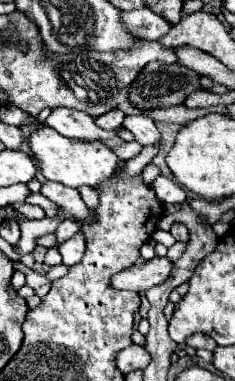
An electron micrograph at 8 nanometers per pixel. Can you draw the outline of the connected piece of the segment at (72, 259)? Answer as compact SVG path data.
M75 234L73 238L69 238L67 242L63 242L59 246L59 252L63 256L63 264L67 266L73 266L77 264L81 258L83 258L83 252L85 252L85 240L83 240L83 234Z

